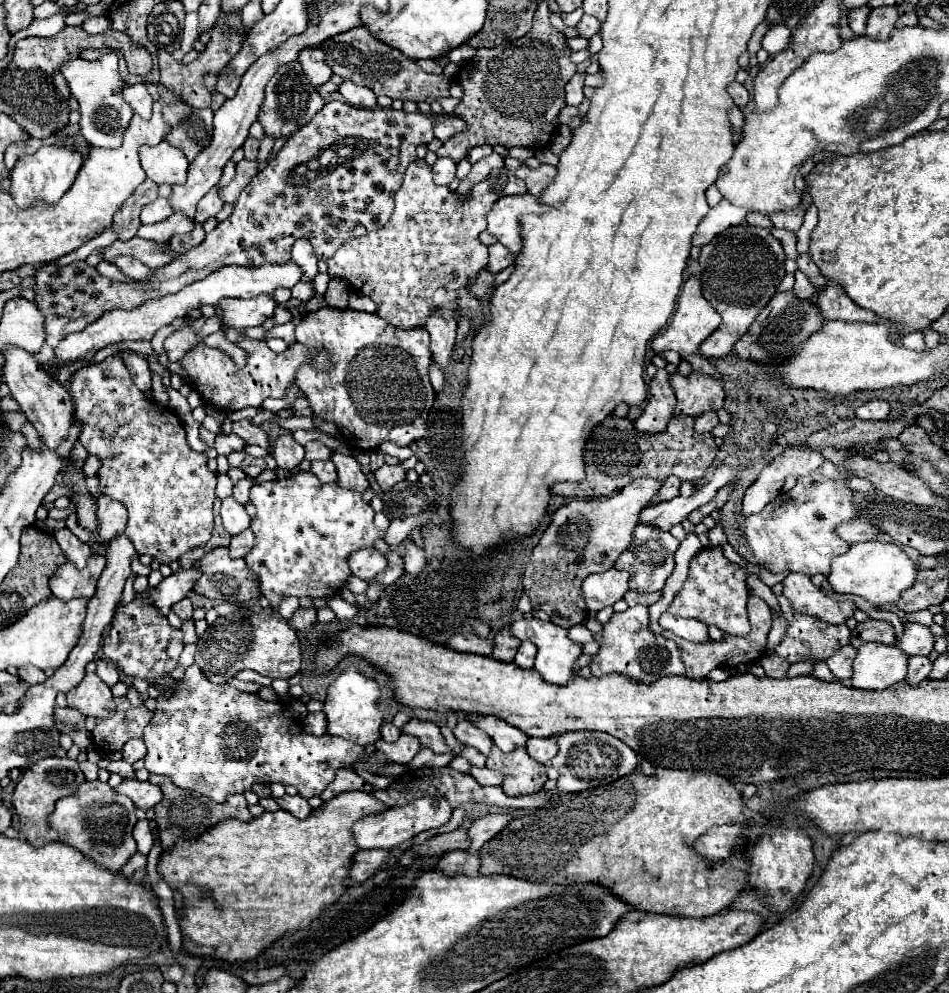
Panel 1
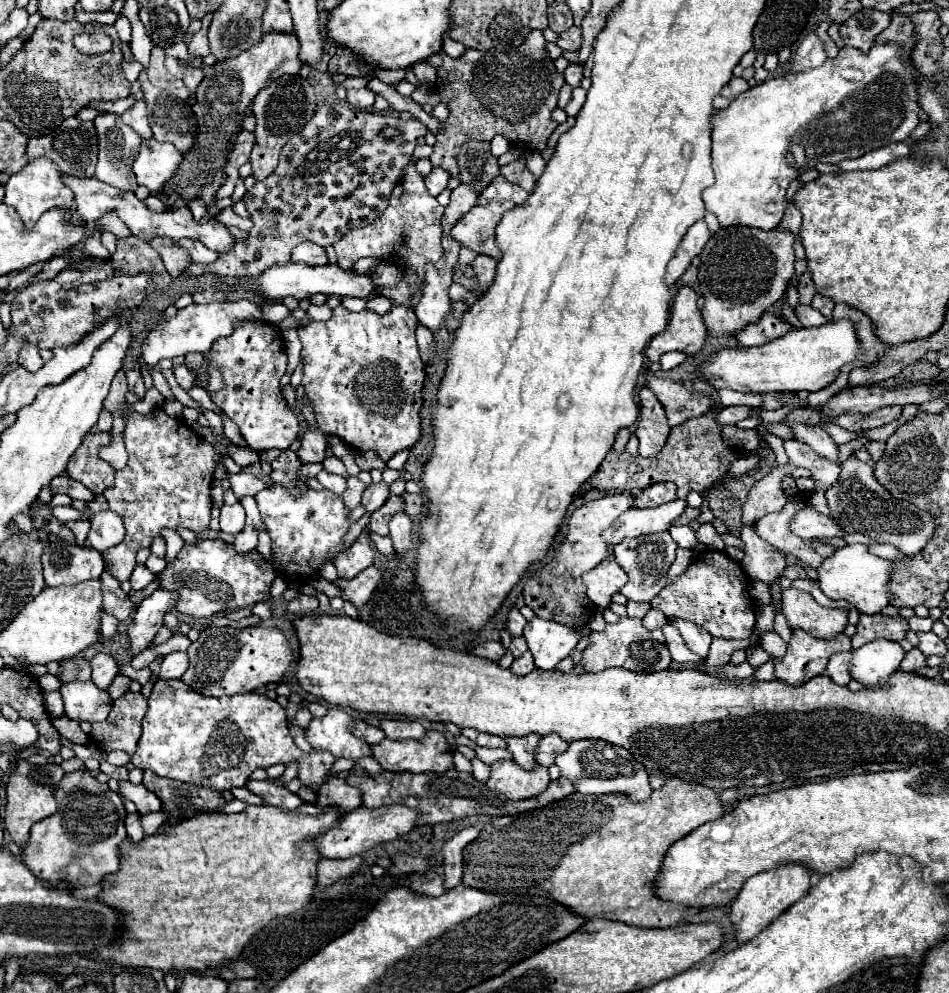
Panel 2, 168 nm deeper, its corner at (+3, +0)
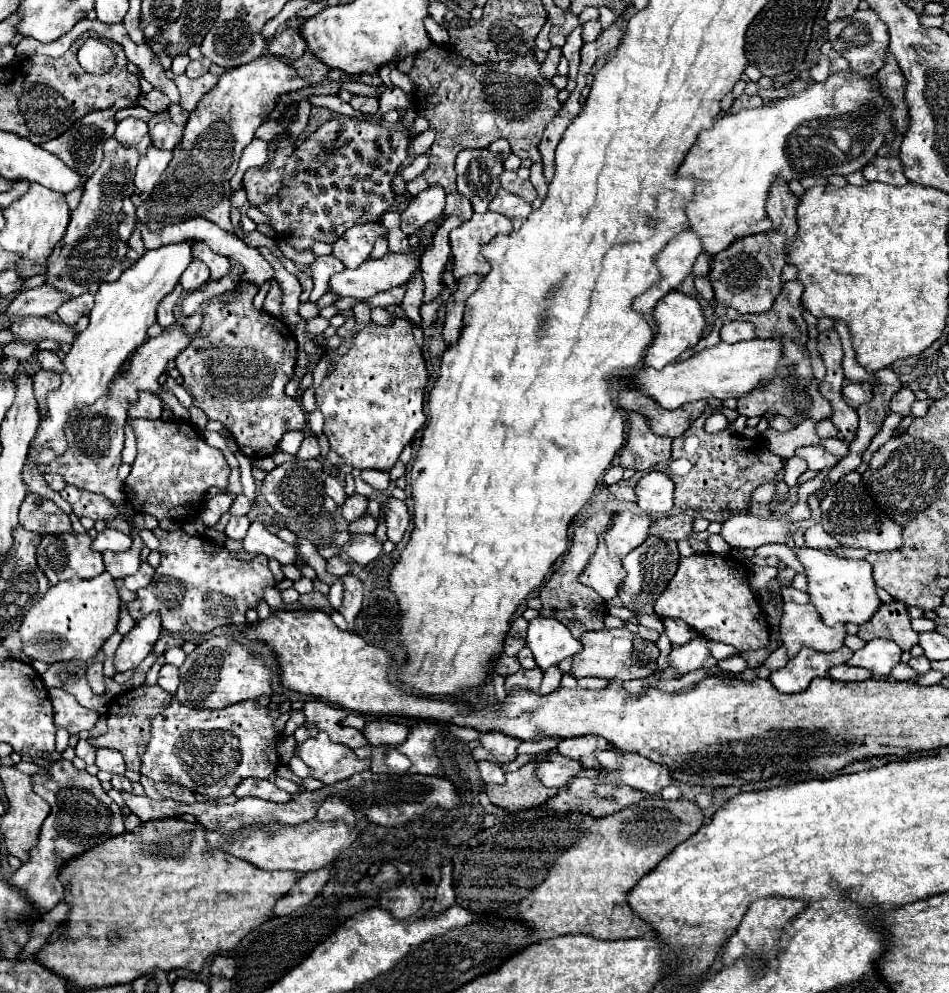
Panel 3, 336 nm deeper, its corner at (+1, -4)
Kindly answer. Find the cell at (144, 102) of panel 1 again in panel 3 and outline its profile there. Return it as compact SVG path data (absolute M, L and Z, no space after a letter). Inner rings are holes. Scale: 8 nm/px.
M126 117L118 123L114 137L122 143L122 145L130 145L134 149L138 149L138 153L142 155L150 145L150 135L148 135L148 125L140 119L134 117Z

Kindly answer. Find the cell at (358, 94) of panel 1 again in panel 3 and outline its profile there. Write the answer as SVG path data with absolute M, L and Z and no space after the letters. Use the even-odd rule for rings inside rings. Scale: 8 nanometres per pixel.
M354 97L352 101L350 101L350 105L356 109L356 111L360 111L362 115L374 115L376 111L378 111L378 99L376 97Z

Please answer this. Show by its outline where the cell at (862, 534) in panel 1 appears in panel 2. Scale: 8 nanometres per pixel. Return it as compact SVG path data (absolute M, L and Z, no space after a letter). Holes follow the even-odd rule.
M814 509L800 511L792 521L792 531L800 535L802 539L816 539L816 537L844 537L846 533L840 529L840 525L822 513L816 513Z

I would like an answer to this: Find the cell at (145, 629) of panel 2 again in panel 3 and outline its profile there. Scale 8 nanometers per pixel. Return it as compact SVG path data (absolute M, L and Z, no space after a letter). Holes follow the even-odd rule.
M150 613L140 623L136 623L130 633L124 635L114 657L116 671L122 673L136 669L148 657L158 637L160 637L160 617L158 613Z

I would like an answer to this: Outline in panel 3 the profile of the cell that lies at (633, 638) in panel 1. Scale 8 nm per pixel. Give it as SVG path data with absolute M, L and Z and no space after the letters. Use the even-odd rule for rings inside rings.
M602 629L602 631L586 631L580 637L582 651L572 657L572 669L570 673L580 677L606 677L606 679L640 679L648 677L656 669L658 659L658 647L650 641L644 641L638 633L632 633L630 629Z

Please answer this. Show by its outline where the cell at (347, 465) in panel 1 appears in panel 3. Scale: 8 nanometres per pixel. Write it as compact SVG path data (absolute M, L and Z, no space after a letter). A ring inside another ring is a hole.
M354 495L346 499L342 507L342 515L346 521L356 521L358 517L366 515L366 507L368 507L368 499L364 495Z

